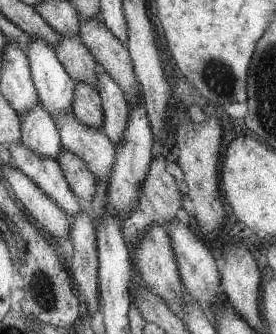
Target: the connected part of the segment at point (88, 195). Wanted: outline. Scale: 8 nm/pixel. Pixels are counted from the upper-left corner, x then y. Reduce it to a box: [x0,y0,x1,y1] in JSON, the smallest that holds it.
[57,150,97,202]

